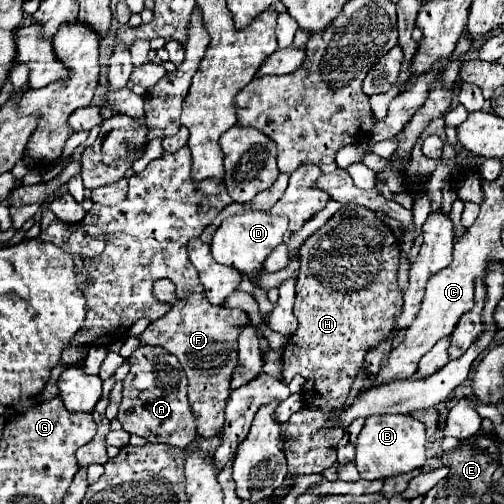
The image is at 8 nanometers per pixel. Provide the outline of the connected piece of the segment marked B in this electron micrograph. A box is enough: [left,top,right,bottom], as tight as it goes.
[356,414,426,480]

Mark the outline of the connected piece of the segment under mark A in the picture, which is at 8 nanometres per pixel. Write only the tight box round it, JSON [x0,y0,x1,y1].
[118,346,198,446]

